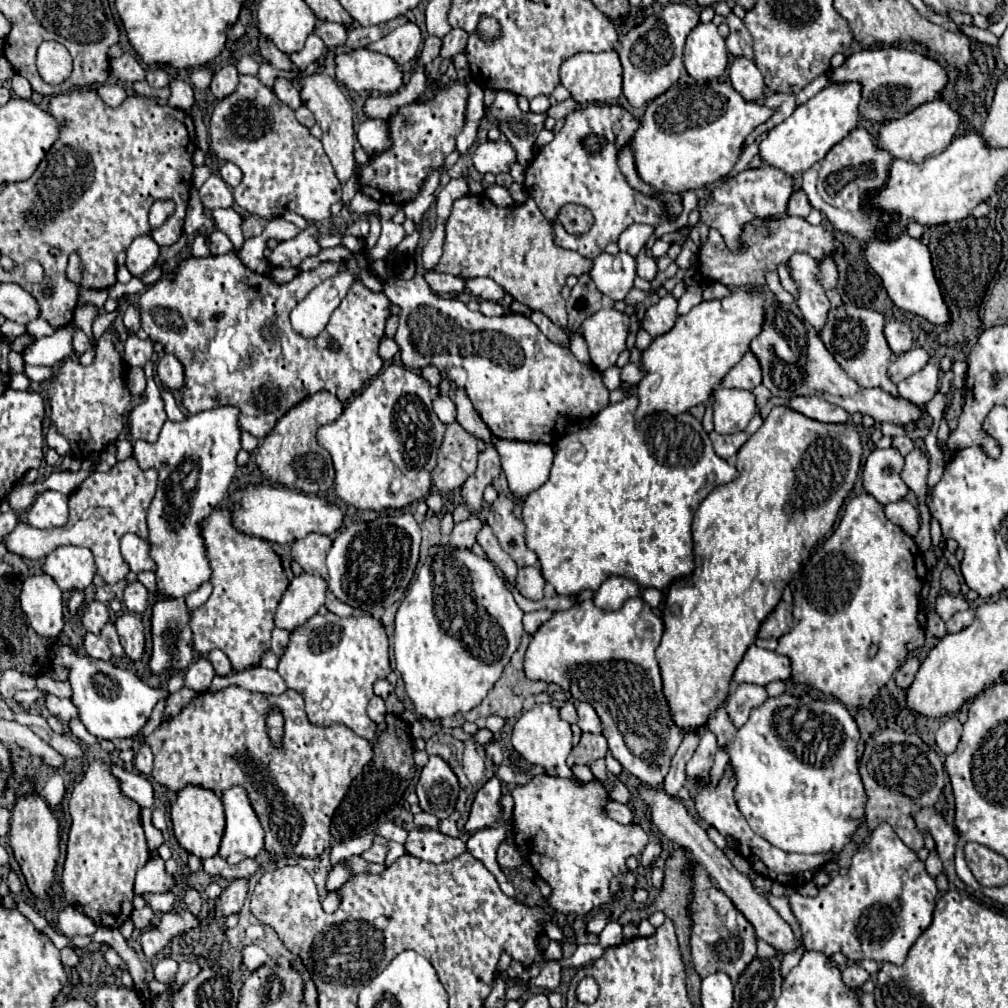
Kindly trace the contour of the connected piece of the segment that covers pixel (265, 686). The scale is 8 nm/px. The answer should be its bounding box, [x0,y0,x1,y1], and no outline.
[210,666,286,694]

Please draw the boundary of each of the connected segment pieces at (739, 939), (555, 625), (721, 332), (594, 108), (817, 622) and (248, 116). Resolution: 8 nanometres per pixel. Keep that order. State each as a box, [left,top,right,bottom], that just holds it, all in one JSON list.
[[690,864,756,982],[524,598,684,788],[636,288,764,424],[524,104,668,260],[776,492,926,708],[208,76,342,222]]

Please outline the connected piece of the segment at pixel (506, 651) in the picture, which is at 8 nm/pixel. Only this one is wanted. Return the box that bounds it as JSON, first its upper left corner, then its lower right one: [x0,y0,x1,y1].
[394,544,524,722]

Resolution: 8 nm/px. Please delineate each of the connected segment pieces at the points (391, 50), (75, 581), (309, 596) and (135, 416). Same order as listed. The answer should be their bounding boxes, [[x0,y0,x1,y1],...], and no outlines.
[[366,22,422,64],[42,546,96,592],[274,572,328,632],[130,352,166,442]]

